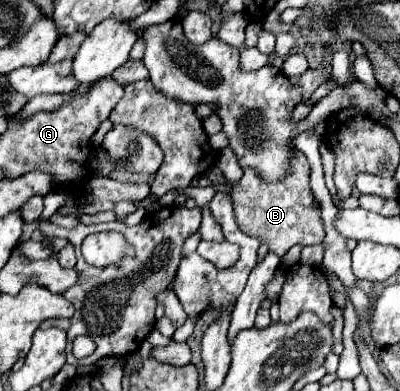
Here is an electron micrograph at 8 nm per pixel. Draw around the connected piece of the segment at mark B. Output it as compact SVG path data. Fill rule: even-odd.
M296 150L290 160L288 176L280 182L268 184L264 182L254 168L244 168L244 176L238 184L224 182L232 188L230 196L236 200L236 222L246 234L260 236L260 240L268 242L270 250L282 258L294 244L320 244L324 240L324 224L320 218L320 210L314 204L314 196L308 184L310 166L306 156Z

